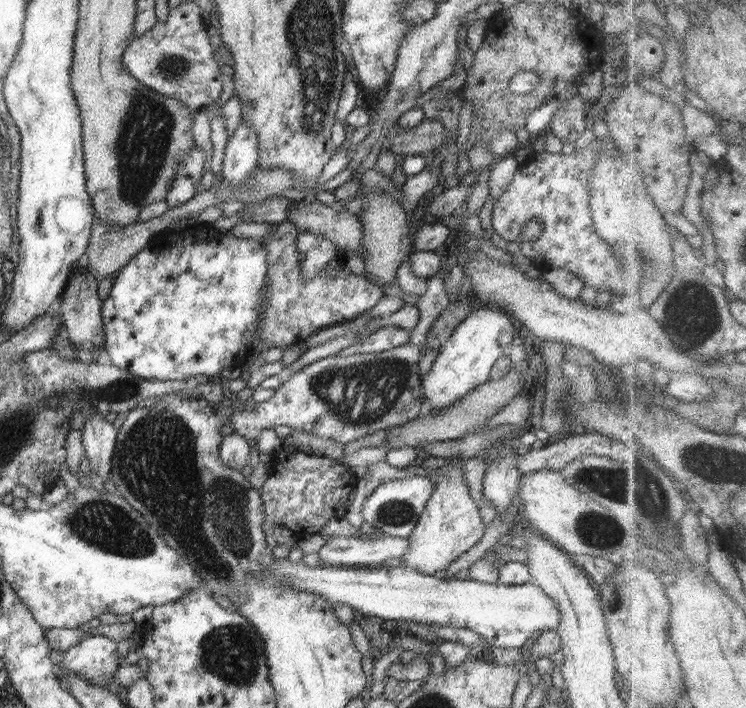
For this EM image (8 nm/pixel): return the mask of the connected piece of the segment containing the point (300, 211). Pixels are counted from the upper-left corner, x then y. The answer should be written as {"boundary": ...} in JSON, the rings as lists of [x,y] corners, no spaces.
{"boundary":[[[310,199],[295,202],[285,216],[298,232],[308,231],[334,243],[341,255],[350,251],[360,257],[363,228],[358,216],[348,212],[338,212],[326,204]]]}

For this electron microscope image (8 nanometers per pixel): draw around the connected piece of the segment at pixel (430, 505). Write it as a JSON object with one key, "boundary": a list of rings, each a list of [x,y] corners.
{"boundary":[[[447,457],[444,459],[448,461],[444,464],[444,467],[437,470],[438,476],[434,478],[437,481],[433,481],[435,489],[429,497],[429,501],[419,517],[416,526],[408,535],[408,550],[402,555],[399,561],[403,562],[403,567],[407,569],[414,569],[420,574],[429,574],[430,576],[441,575],[442,571],[446,570],[453,560],[464,556],[467,550],[470,550],[472,546],[479,542],[486,528],[486,525],[482,523],[482,518],[478,511],[479,505],[470,497],[468,486],[463,478],[465,470],[462,470],[462,466],[464,466],[465,459],[455,457]]]}

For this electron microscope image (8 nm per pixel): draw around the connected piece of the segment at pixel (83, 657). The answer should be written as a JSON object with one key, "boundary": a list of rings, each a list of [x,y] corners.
{"boundary":[[[92,633],[64,652],[60,667],[92,685],[108,688],[121,666],[118,645],[106,636]]]}

